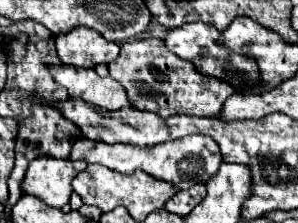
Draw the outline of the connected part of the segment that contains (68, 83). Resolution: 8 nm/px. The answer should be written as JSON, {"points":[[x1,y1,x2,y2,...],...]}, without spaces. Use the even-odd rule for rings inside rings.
{"points":[[69,64,49,66,51,76,57,84,69,90,71,98,85,100,105,112,121,110,121,106,131,106,125,88,113,78,101,78,95,70,81,70]]}

